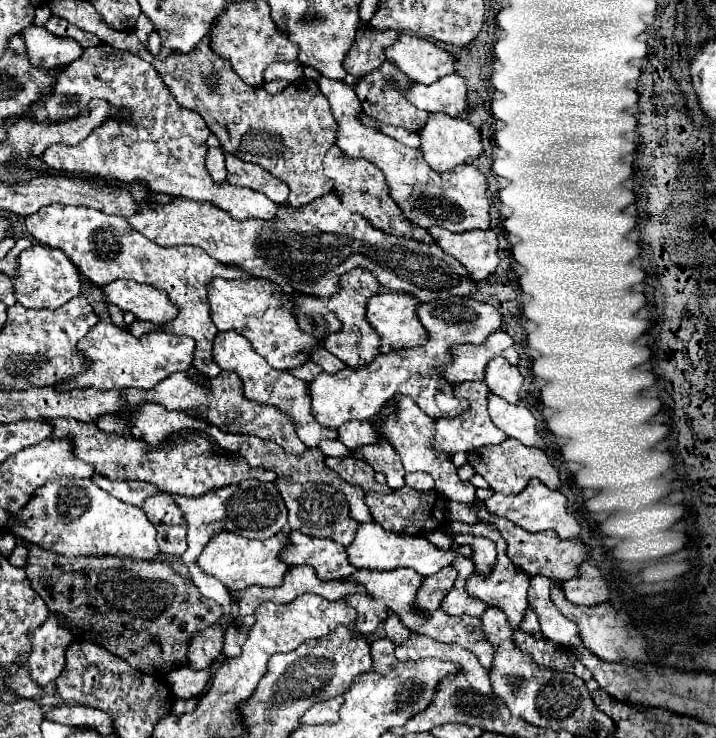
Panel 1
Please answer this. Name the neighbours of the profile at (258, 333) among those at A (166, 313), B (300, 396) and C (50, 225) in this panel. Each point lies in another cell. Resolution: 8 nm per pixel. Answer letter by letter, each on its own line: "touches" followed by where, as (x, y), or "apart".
A: apart
B: touches (253, 349)
C: touches (209, 301)

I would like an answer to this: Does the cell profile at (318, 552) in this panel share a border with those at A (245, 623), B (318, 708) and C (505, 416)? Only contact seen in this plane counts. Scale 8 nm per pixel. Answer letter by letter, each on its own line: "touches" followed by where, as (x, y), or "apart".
A: apart
B: apart
C: apart

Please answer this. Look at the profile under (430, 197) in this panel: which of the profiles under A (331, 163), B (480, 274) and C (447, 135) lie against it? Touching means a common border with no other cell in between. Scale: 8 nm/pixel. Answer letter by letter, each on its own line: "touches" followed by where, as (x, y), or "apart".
A: touches (387, 185)
B: touches (457, 232)
C: touches (438, 170)

